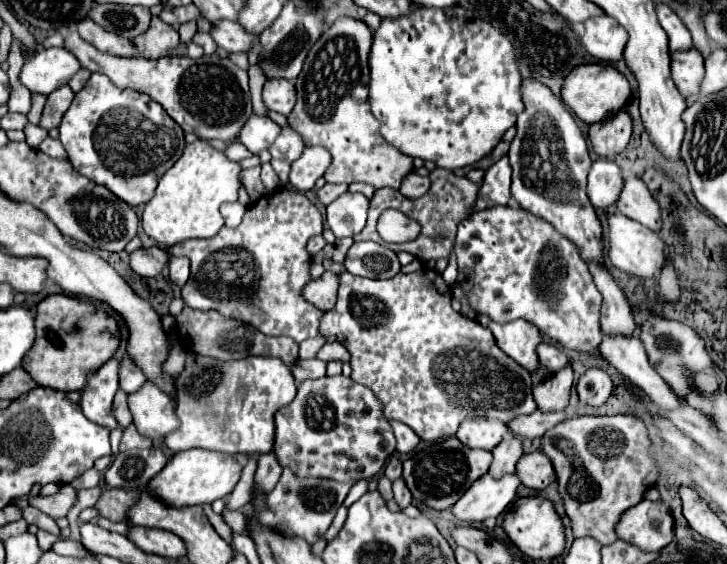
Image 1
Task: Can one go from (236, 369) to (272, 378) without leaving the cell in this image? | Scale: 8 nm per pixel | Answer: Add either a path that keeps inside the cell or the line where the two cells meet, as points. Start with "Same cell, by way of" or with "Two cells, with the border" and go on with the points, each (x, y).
Same cell, by way of (249, 377), (257, 377)

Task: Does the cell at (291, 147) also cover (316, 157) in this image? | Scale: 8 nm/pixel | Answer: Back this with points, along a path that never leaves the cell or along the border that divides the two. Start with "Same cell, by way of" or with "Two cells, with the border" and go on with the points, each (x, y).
Two cells, with the border (290, 184), (289, 175), (292, 167), (292, 162), (295, 162), (298, 158), (300, 158), (305, 147)

